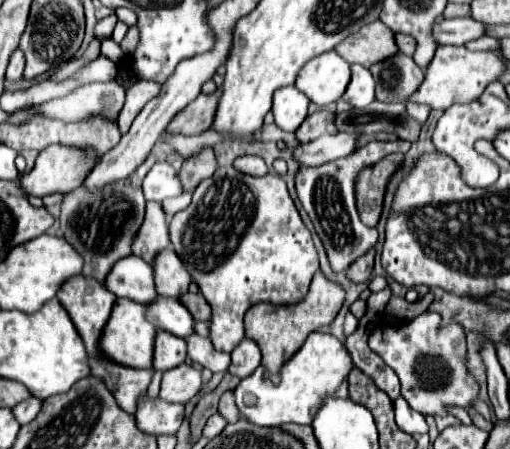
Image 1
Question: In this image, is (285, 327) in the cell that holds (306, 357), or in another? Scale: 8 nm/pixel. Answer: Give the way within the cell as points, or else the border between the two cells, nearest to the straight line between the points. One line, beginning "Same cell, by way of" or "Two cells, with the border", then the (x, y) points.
Two cells, with the border (281, 369), (283, 364), (288, 362), (288, 359), (291, 359), (292, 355), (296, 354), (296, 351), (300, 350), (309, 334), (321, 330)

